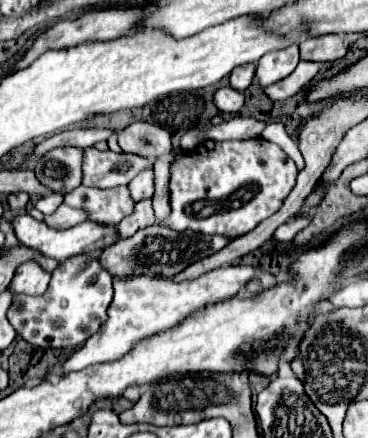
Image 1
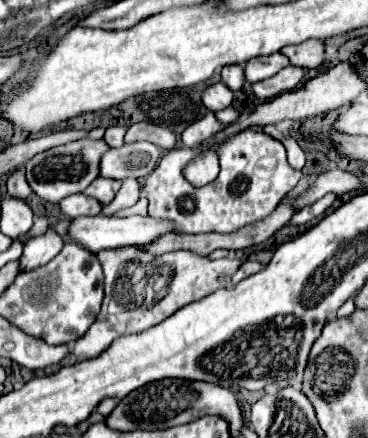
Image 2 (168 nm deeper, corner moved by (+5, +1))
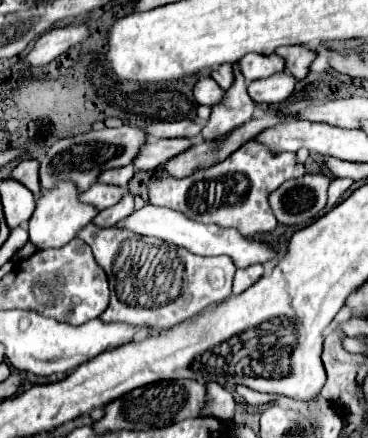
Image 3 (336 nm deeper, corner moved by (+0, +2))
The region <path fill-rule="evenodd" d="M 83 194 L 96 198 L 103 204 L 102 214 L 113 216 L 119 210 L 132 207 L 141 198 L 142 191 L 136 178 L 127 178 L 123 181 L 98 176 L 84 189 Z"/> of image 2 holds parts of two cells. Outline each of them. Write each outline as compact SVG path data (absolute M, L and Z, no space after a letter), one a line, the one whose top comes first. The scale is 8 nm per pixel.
M98 176L96 180L93 180L92 184L89 184L88 188L84 189L83 194L96 198L103 204L103 207L107 207L109 201L111 201L116 193L121 188L122 181L116 179L108 179L103 176Z
M136 178L124 179L116 196L109 201L107 207L103 207L101 213L108 216L117 215L119 210L134 206L141 195L141 187Z

